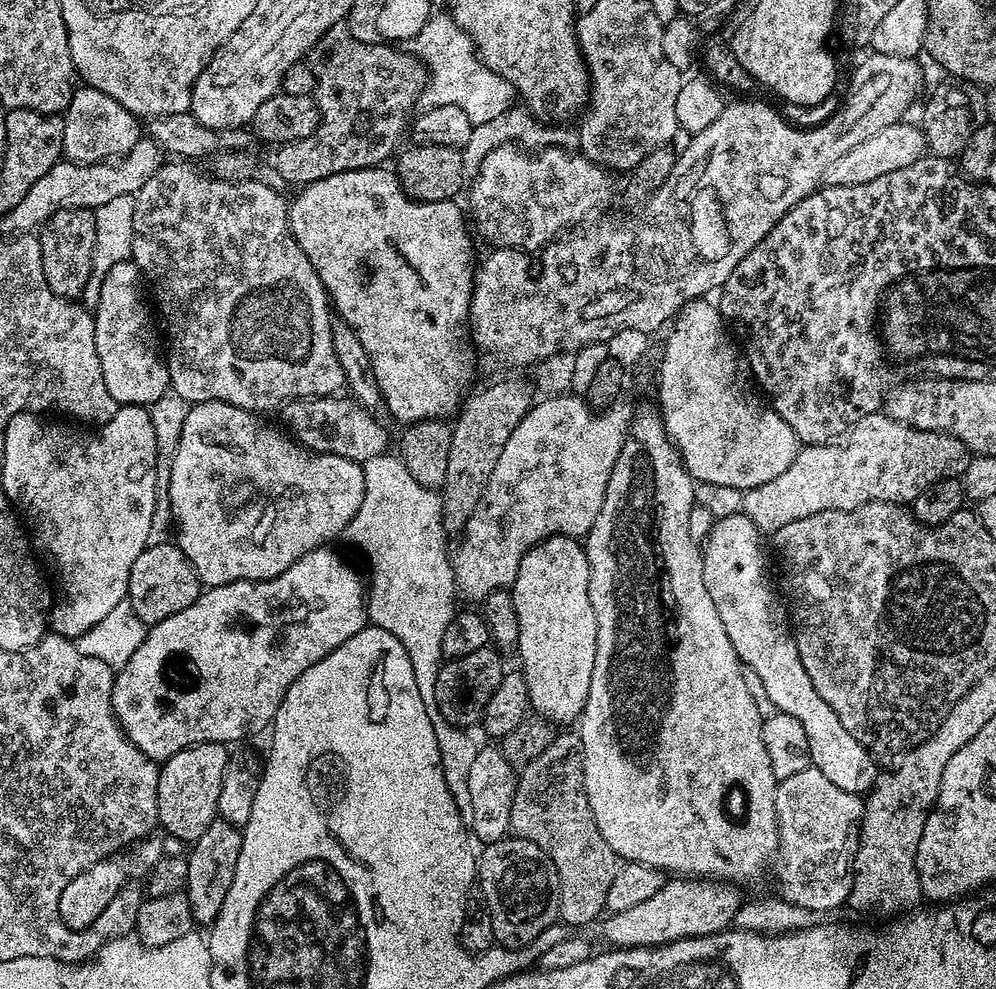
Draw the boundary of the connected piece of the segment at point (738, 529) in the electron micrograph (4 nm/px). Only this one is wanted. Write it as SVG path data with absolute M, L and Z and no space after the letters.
M736 510L721 520L719 517L702 544L706 590L710 590L714 606L718 606L718 618L722 618L722 626L726 626L726 635L740 663L762 678L773 709L802 722L802 730L806 730L806 739L810 741L812 767L822 770L834 786L842 786L842 790L867 794L878 779L877 757L838 722L838 714L834 714L826 698L814 690L814 682L810 682L810 674L798 654L790 613L773 577L772 580L768 577L768 560L760 539L760 529L743 511Z

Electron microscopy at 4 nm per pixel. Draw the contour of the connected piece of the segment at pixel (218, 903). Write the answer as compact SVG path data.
M217 818L208 829L191 845L192 852L187 853L189 860L189 878L186 897L192 907L197 925L211 925L220 915L224 901L228 899L230 886L236 879L236 869L241 867L244 851L244 838L227 820Z

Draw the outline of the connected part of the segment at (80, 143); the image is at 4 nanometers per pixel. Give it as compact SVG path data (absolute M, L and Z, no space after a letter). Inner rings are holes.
M80 86L72 93L72 99L64 112L63 157L71 163L97 164L128 152L141 138L142 131L135 116L126 111L114 98L97 88ZM82 118L78 125L75 120Z

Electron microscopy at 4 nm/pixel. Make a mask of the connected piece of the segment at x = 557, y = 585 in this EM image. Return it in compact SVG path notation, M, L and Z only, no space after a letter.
M550 536L536 544L515 565L516 581L510 585L514 610L520 626L520 656L524 659L522 673L528 681L531 707L545 711L549 718L579 721L590 694L590 680L594 678L594 658L598 646L598 622L590 602L590 566L584 545L571 536Z

